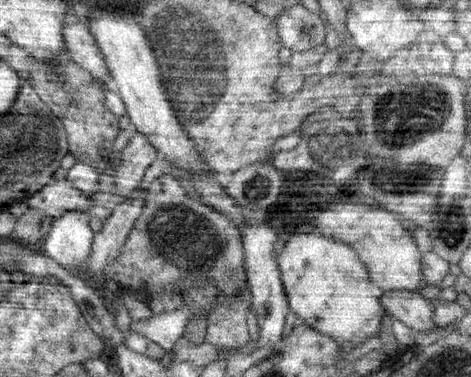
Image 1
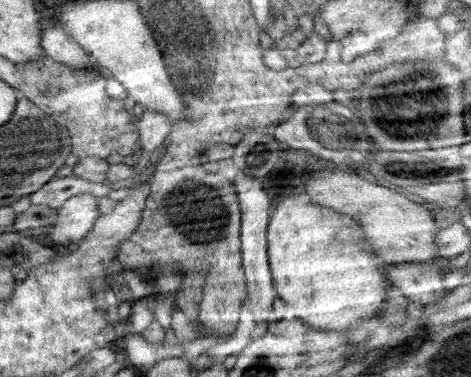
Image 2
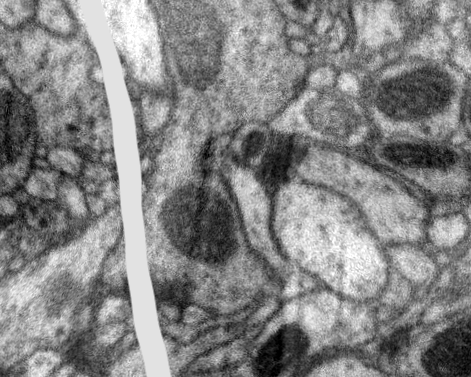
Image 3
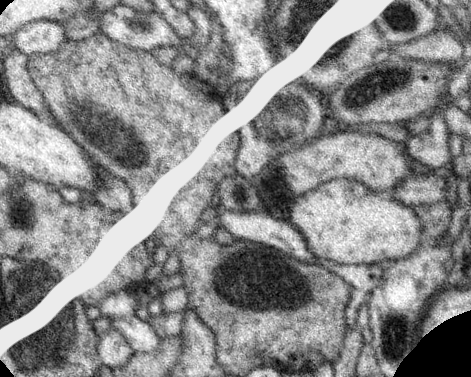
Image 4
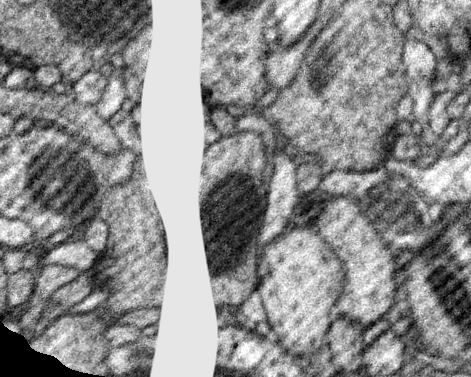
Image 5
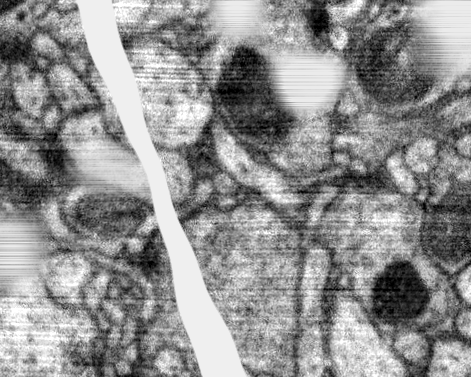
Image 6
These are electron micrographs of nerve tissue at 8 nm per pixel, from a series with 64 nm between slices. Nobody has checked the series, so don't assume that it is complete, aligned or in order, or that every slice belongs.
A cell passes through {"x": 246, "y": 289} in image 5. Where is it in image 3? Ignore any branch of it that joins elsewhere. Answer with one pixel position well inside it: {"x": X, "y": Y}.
{"x": 231, "y": 68}

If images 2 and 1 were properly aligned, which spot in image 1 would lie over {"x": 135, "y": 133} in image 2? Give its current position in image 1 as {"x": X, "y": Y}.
{"x": 128, "y": 149}

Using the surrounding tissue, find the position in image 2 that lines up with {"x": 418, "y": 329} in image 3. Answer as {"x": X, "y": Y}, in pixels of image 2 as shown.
{"x": 421, "y": 339}

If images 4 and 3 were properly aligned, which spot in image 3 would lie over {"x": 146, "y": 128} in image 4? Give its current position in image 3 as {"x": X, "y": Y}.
{"x": 230, "y": 60}

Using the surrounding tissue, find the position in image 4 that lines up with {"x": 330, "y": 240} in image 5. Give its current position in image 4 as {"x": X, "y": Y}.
{"x": 307, "y": 184}

